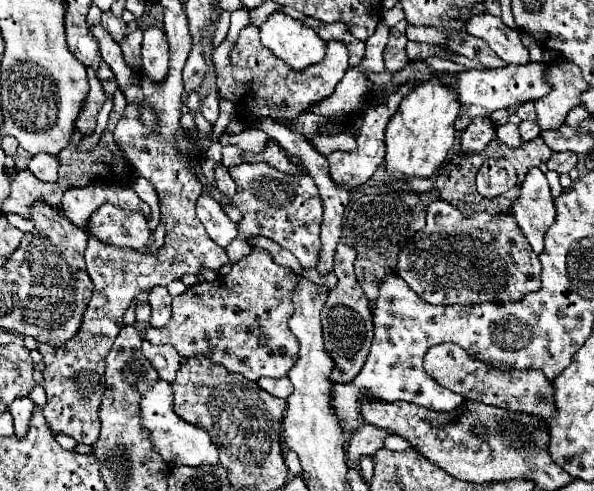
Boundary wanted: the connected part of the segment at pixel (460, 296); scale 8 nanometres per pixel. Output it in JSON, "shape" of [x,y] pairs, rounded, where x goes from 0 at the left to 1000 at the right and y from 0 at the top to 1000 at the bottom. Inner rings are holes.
{"shape":[[[731,407],[717,428],[717,460],[697,477],[670,517],[667,558],[721,619],[798,619],[798,615],[872,615],[889,595],[909,587],[909,530],[892,509],[886,481],[875,473],[869,444],[852,436],[825,444],[825,436],[795,436],[781,444],[754,411]]]}

